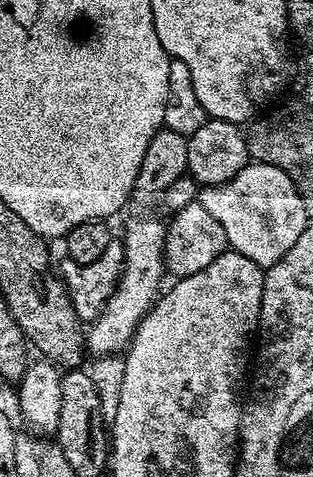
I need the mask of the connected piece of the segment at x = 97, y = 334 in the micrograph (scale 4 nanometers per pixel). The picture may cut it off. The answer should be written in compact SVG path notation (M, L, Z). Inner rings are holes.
M162 128L150 140L146 156L142 156L140 175L136 177L136 186L130 199L131 209L140 210L124 226L122 241L124 244L124 271L120 274L120 283L110 296L106 308L99 318L91 323L86 334L86 350L89 355L114 354L131 343L136 326L143 321L161 293L160 281L166 278L164 269L164 231L165 223L159 222L150 211L158 206L167 189L182 177L188 168L188 140L185 135Z

